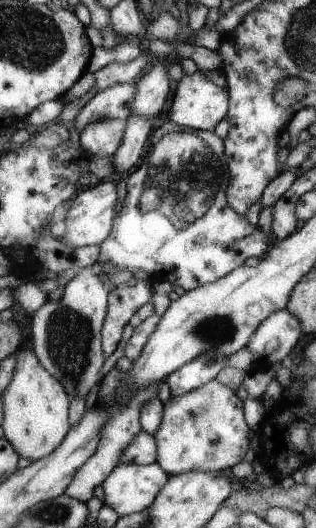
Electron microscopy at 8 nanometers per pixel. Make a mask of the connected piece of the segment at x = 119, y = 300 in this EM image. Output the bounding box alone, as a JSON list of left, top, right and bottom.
[102,278,152,359]

